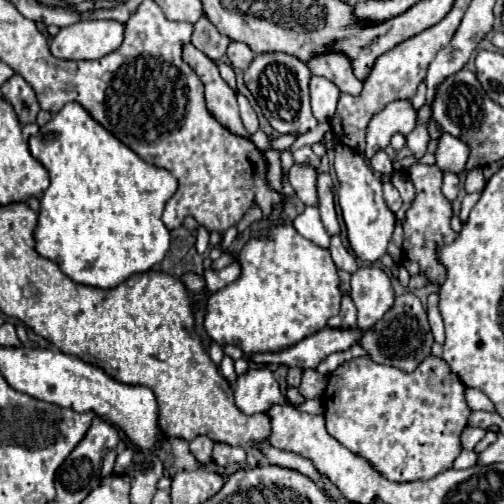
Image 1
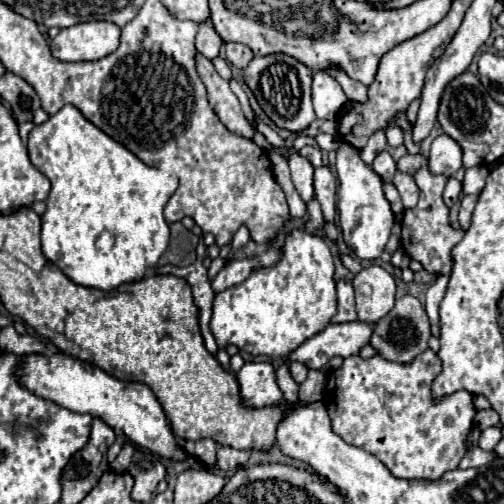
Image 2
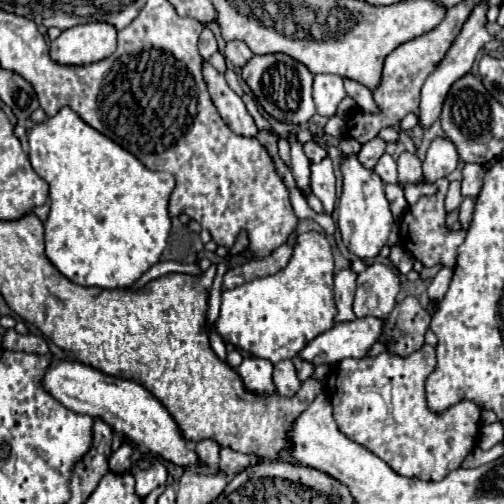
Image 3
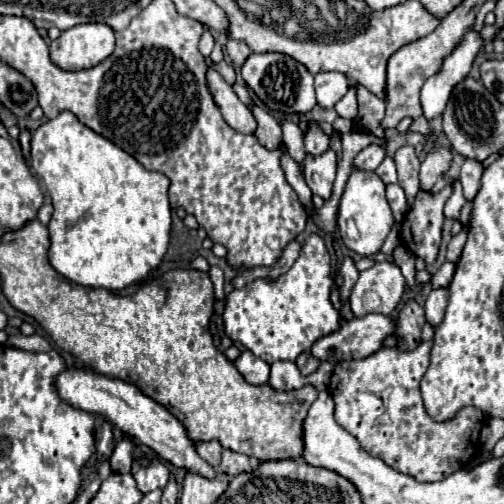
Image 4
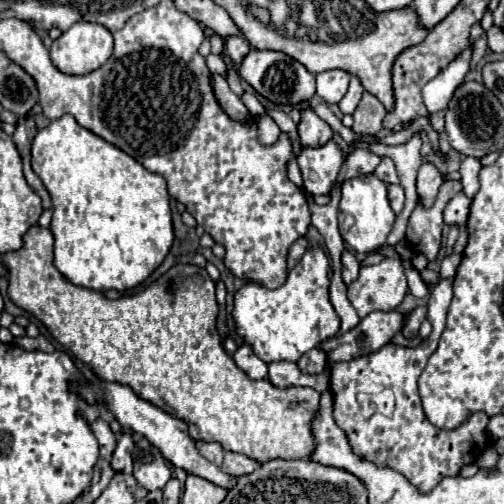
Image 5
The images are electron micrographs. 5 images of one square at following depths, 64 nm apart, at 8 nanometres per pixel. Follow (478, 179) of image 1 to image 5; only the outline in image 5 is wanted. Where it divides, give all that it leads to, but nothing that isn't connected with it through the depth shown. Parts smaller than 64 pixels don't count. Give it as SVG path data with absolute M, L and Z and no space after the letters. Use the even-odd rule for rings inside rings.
M464 158L462 166L460 166L460 182L464 186L464 194L468 198L474 198L474 194L478 192L480 184L478 184L478 174L480 174L480 160L478 158Z

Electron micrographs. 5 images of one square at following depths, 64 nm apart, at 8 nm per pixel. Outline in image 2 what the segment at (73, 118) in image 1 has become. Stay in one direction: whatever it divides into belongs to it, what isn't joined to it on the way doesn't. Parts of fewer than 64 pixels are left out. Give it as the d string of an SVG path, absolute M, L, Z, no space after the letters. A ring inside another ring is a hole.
M66 104L60 112L50 116L50 120L30 132L28 154L32 164L52 182L52 190L46 198L46 212L42 214L42 254L72 282L98 290L112 290L120 284L144 278L146 272L156 266L170 238L170 228L162 210L178 188L176 176L146 166L120 142L86 120L72 104Z

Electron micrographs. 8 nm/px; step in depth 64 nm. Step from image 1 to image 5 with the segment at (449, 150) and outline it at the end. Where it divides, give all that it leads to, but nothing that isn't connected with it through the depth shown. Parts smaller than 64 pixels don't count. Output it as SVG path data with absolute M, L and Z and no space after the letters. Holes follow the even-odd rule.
M424 162L418 170L418 196L422 196L424 206L432 206L438 188L442 186L442 174L432 162Z

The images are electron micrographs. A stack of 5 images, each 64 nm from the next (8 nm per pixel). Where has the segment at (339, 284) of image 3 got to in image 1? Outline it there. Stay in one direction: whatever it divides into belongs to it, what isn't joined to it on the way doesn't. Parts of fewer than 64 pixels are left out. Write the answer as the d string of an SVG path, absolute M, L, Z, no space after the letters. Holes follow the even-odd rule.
M350 296L342 298L340 314L328 320L328 328L356 328L356 308Z

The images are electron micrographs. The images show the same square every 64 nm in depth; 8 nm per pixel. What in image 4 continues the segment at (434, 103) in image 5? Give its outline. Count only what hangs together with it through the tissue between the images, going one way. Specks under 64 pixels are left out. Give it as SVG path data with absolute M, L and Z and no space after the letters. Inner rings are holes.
M470 28L462 36L460 44L452 50L452 54L444 60L440 72L430 76L424 82L420 100L422 100L422 110L424 110L426 120L432 120L444 112L452 88L468 76L472 62L474 62L478 50L482 48L482 44L484 44L482 34L476 32L474 28Z

